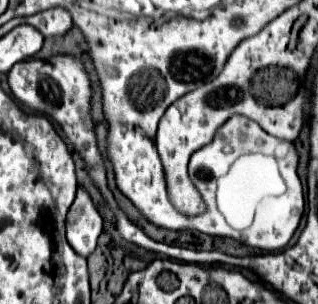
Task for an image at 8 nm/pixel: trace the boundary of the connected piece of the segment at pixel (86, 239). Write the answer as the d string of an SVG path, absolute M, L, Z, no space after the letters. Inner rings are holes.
M77 188L75 202L69 208L67 214L67 240L73 246L73 250L81 256L89 256L95 246L97 238L101 234L103 220L99 216L97 206L93 204L89 192L85 188Z

